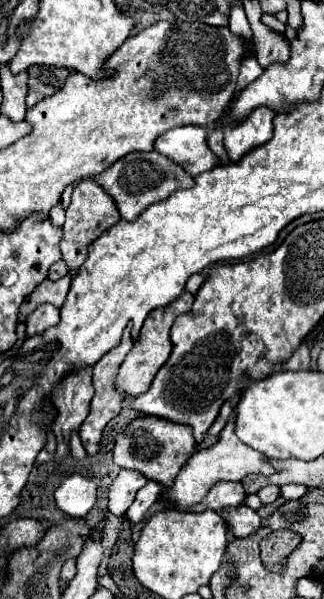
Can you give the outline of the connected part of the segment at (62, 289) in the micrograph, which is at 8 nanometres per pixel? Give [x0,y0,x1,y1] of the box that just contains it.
[18,276,70,322]

